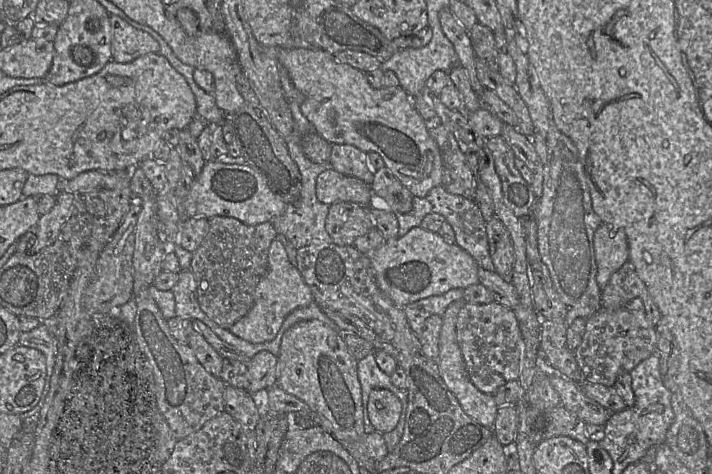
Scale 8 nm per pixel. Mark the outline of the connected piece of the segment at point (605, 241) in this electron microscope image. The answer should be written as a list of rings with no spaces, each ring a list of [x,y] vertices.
[[[601,223],[594,233],[594,251],[597,263],[596,280],[602,291],[612,274],[628,261],[629,247],[625,231]]]

